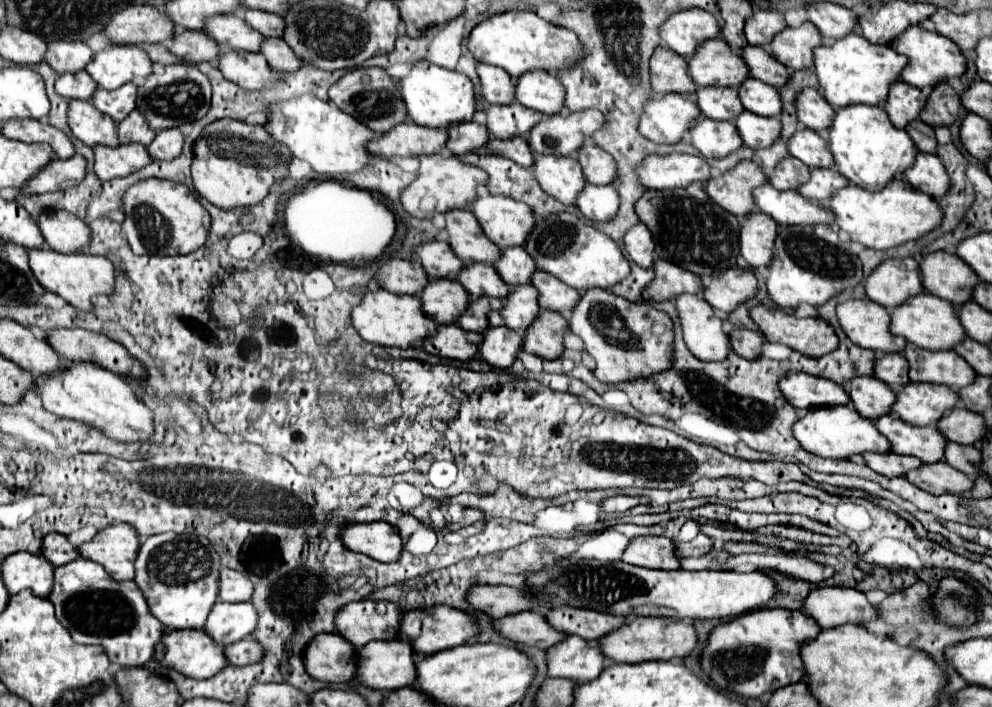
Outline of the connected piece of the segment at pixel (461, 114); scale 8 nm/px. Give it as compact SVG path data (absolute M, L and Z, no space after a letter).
M428 61L416 63L412 73L398 83L402 87L402 97L404 97L410 119L424 127L448 129L450 125L472 121L472 117L478 109L474 83L470 81L468 75L462 75L458 71L448 71L448 69L428 63Z

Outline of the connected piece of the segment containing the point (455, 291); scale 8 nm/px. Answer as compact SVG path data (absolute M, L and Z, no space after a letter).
M432 279L420 293L422 309L438 325L454 323L454 317L470 305L470 295L456 279Z

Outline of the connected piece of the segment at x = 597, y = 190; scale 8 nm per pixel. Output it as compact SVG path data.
M586 185L576 205L590 221L610 221L618 213L618 191L612 185Z

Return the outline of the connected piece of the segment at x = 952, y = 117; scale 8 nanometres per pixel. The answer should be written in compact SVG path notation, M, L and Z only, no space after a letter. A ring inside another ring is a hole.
M940 83L930 93L928 103L920 117L924 123L928 123L932 127L950 127L956 123L956 115L958 115L958 119L962 115L960 95L948 83ZM956 97L958 97L958 101L956 101Z

